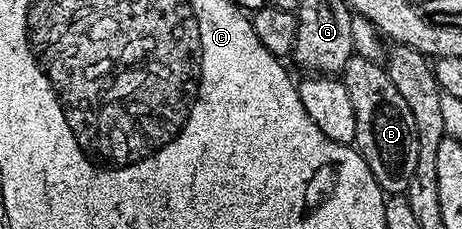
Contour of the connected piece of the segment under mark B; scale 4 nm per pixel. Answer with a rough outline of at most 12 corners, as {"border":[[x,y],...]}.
{"border":[[379,61],[342,71],[356,149],[385,195],[418,164],[414,116]]}

